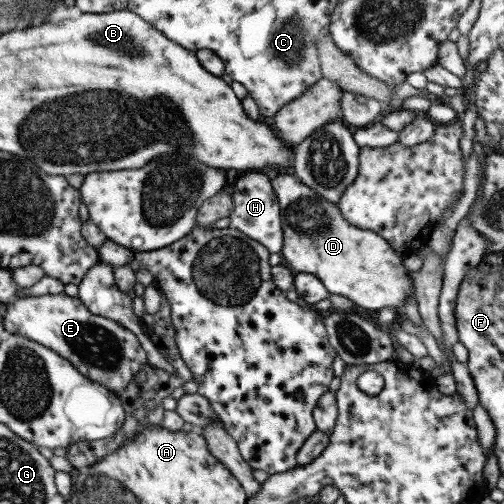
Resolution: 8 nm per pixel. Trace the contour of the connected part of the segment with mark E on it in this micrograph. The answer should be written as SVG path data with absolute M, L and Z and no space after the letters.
M45 294L42 296L15 297L4 309L4 330L57 352L69 360L80 374L87 376L112 392L118 392L140 373L148 363L148 356L138 342L136 334L118 322L92 314L78 296Z

